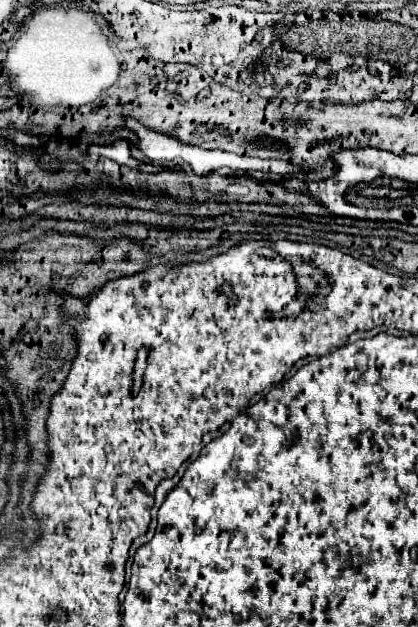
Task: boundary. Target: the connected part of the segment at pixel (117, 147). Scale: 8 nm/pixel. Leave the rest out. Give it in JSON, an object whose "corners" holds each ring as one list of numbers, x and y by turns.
{"corners":[[120,138,120,140,114,140,112,144,104,144,104,146,98,146,98,144,90,144,88,150,86,150,88,156,98,156,98,158,110,158,114,162,118,162,120,166,128,166,128,168,134,168,138,172,146,172,146,174,156,174,156,172,162,172,164,168,160,166,152,166,152,164,144,164,144,162,138,162,132,154,130,154,130,140,126,138]]}

